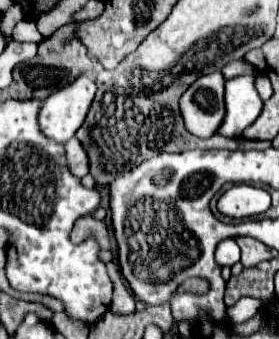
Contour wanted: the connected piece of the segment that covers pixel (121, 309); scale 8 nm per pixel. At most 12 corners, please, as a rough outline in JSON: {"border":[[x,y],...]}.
{"border":[[108,261],[114,297],[109,310],[118,315],[134,313],[134,295],[120,275],[118,263]]}

